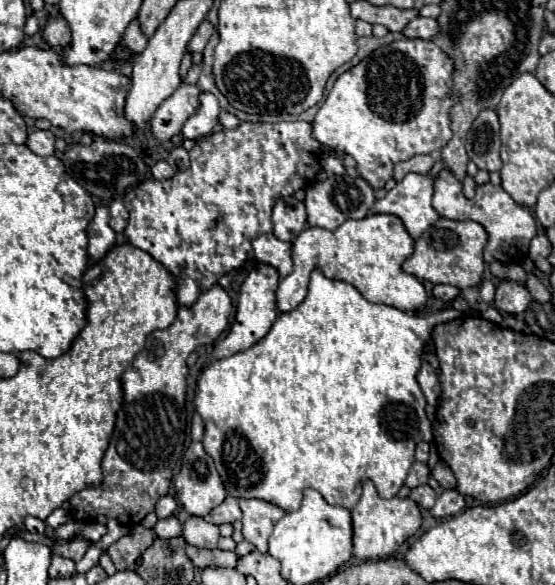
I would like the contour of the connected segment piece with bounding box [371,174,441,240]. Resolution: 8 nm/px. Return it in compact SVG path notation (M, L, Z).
M407 174L383 200L377 200L373 214L395 214L403 220L407 232L417 240L441 216L433 210L433 182L427 174Z

